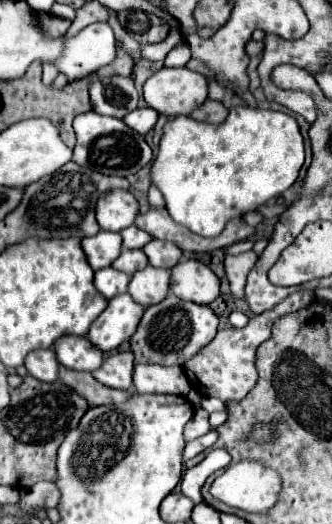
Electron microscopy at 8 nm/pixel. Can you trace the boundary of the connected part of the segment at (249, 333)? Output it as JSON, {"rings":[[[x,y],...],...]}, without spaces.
{"rings":[[[295,293],[293,297],[287,297],[281,305],[273,307],[271,311],[255,315],[243,329],[233,329],[233,327],[221,329],[209,345],[205,345],[197,355],[193,355],[183,365],[185,375],[189,377],[193,389],[199,391],[201,395],[217,397],[221,401],[239,401],[239,397],[245,397],[245,393],[249,393],[257,381],[257,371],[255,371],[257,347],[271,337],[273,325],[279,317],[307,307],[313,301],[313,297],[315,297],[313,293]]]}

